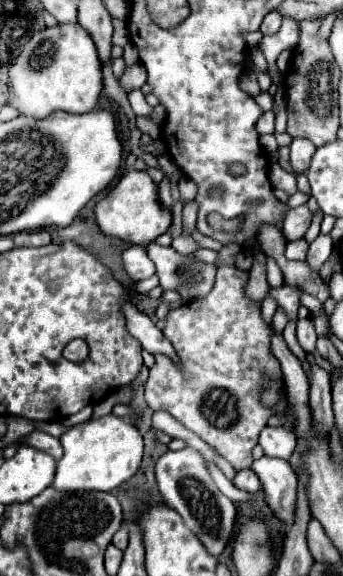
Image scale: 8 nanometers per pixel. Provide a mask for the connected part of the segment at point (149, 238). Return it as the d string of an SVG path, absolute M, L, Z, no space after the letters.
M127 170L127 174L121 176L117 186L95 206L95 216L99 228L105 234L143 246L153 242L157 236L165 234L171 226L171 210L167 210L161 204L157 184L151 180L147 172L139 172L139 170Z

